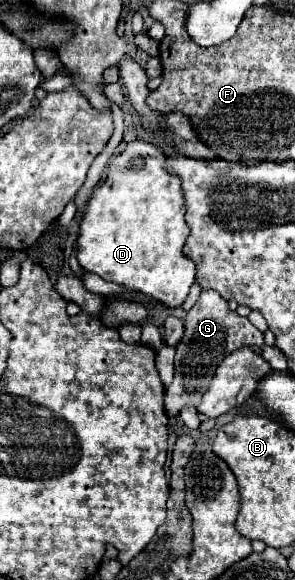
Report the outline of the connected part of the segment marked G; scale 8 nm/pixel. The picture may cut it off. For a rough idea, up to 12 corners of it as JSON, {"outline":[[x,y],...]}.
{"outline":[[203,291],[185,317],[165,411],[199,405],[219,363],[263,333]]}

